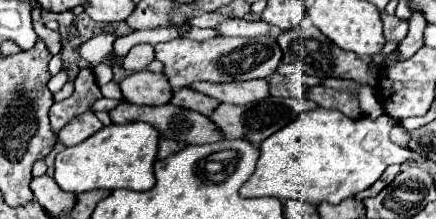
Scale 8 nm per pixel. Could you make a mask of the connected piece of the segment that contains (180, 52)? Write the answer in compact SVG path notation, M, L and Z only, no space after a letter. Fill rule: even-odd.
M275 35L263 37L213 37L207 41L191 41L191 39L173 39L167 43L153 45L155 59L163 63L163 73L167 75L173 91L181 87L189 87L195 81L209 83L231 83L231 81L249 81L261 79L275 73L281 63L281 49L277 45Z

